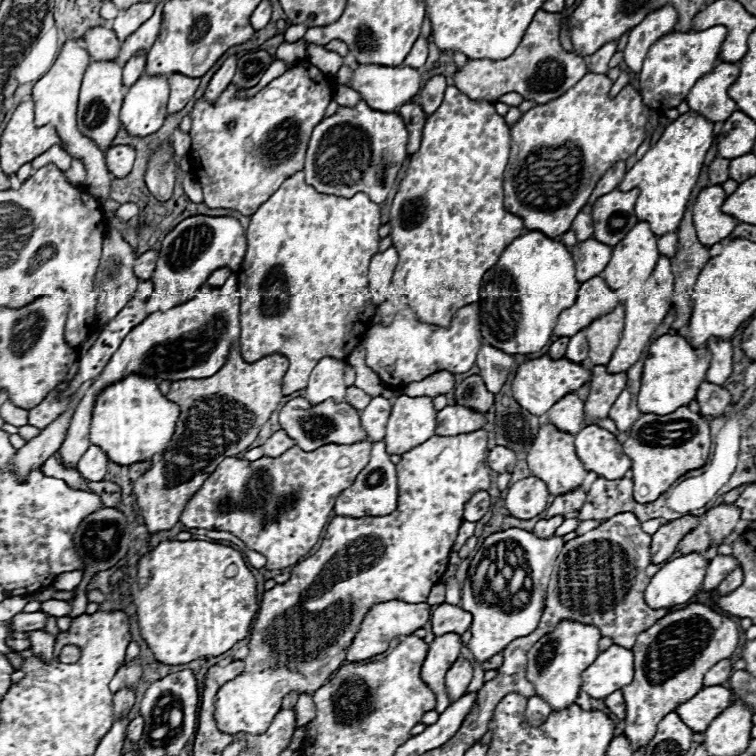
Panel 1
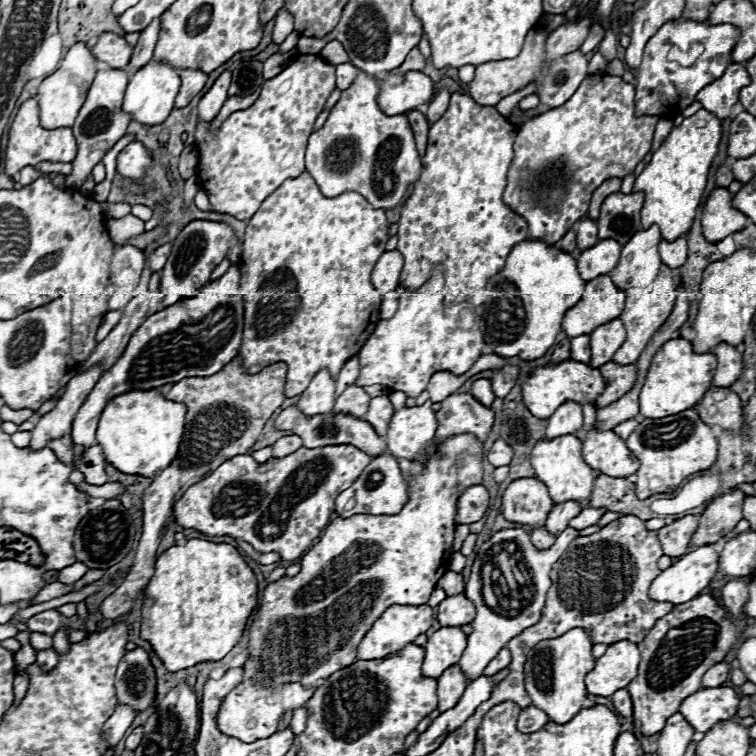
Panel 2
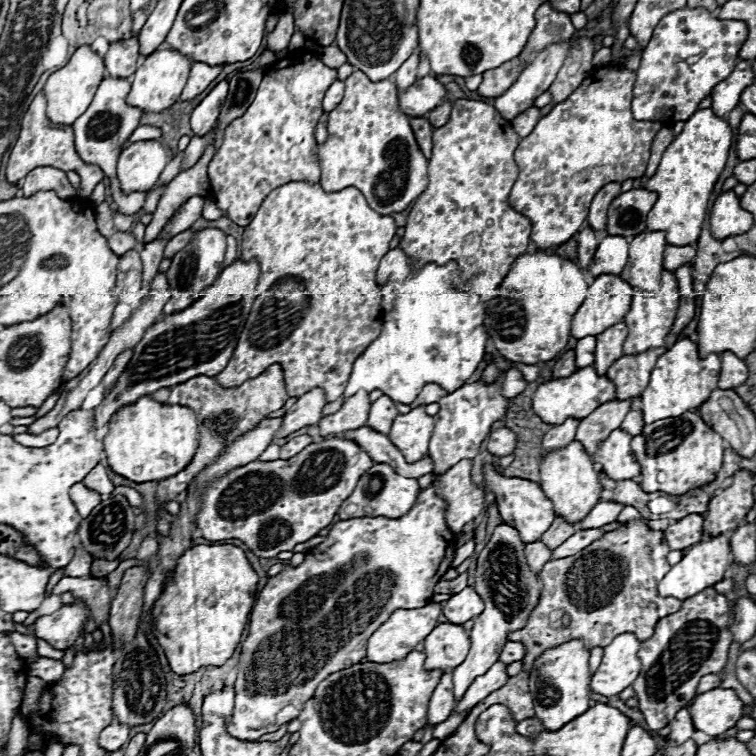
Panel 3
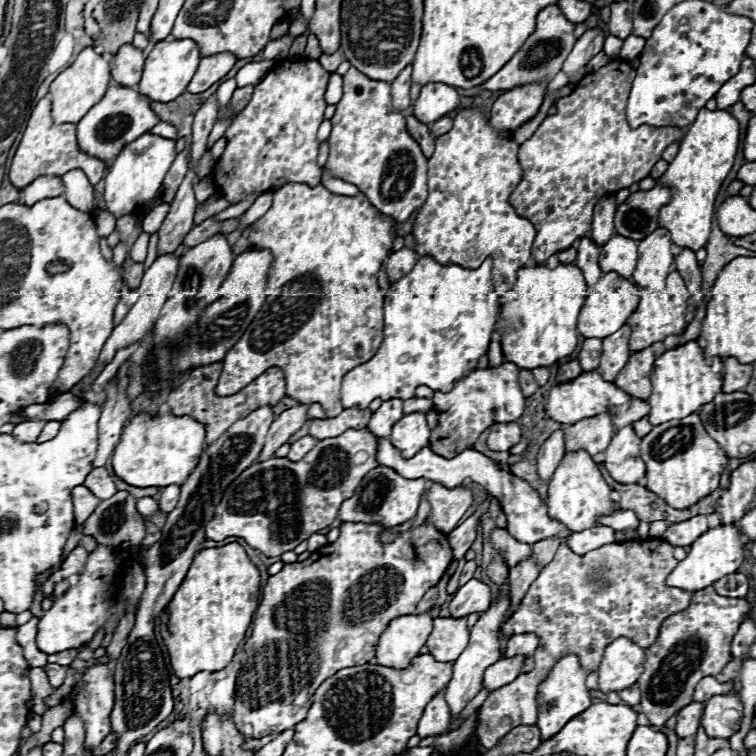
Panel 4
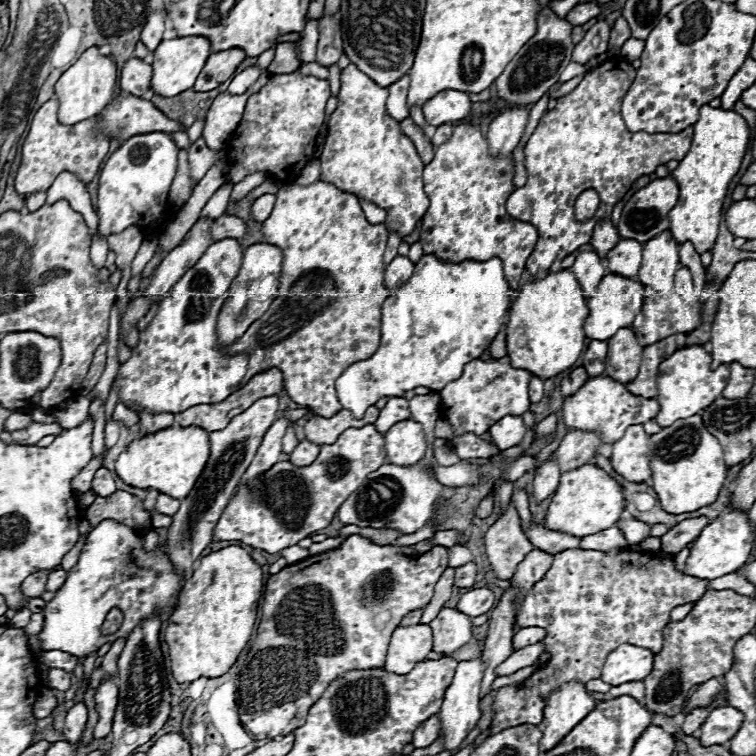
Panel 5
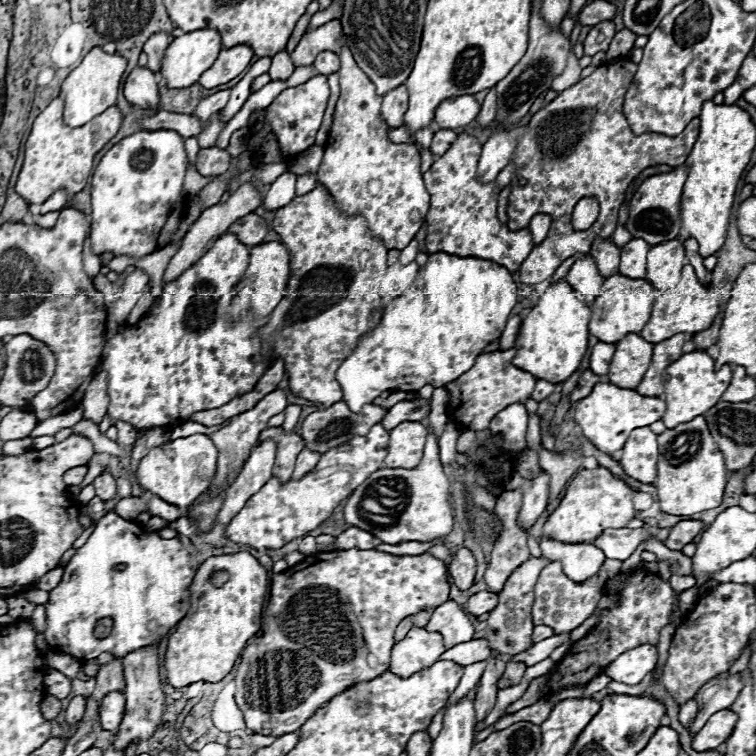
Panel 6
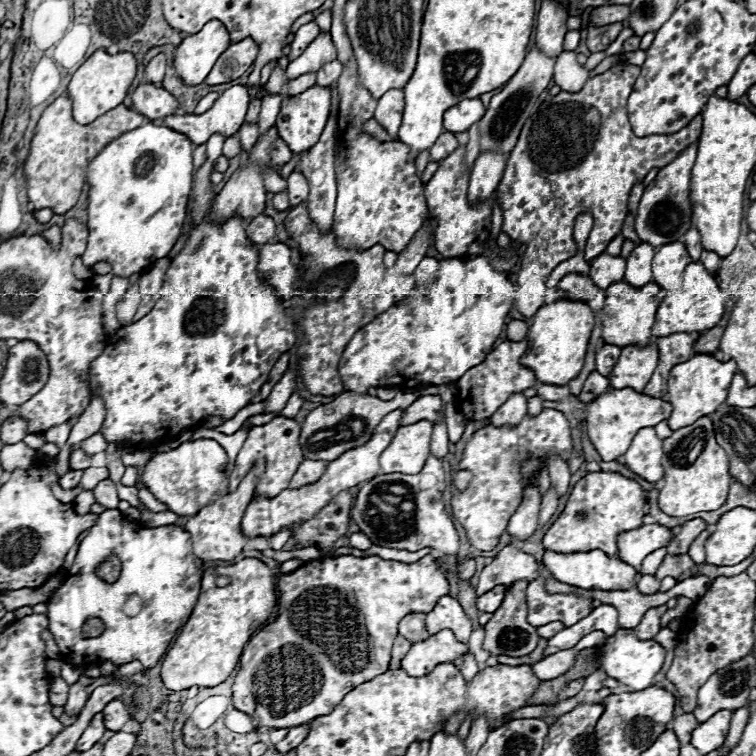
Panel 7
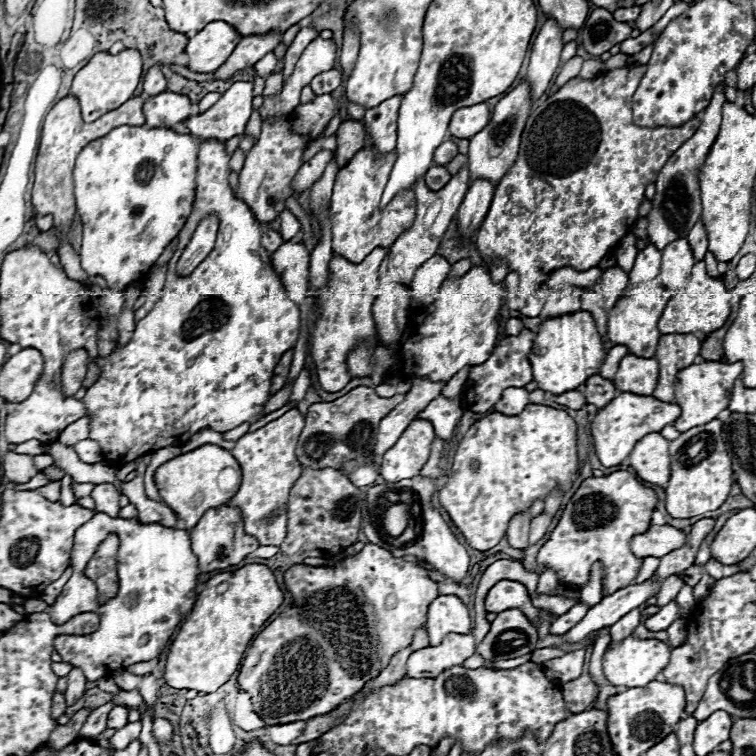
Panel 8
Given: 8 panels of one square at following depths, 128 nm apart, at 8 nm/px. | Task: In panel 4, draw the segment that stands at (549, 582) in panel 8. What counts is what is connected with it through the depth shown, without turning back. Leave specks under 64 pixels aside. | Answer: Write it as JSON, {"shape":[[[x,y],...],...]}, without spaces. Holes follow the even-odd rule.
{"shape":[[[382,438],[380,446],[378,446],[378,462],[388,466],[388,468],[394,468],[404,478],[426,478],[426,480],[438,482],[438,484],[442,484],[446,488],[456,488],[464,480],[470,478],[470,482],[476,482],[476,484],[484,486],[490,496],[500,500],[500,506],[502,506],[502,510],[506,512],[506,518],[508,518],[508,532],[520,542],[536,544],[536,542],[540,542],[544,538],[566,538],[568,534],[572,534],[564,524],[548,518],[546,504],[540,500],[538,492],[530,488],[528,482],[502,472],[498,466],[494,466],[494,462],[488,456],[484,456],[484,454],[480,454],[476,450],[464,450],[456,458],[440,458],[430,448],[424,448],[414,458],[404,460],[400,456],[400,452],[386,438]]]}

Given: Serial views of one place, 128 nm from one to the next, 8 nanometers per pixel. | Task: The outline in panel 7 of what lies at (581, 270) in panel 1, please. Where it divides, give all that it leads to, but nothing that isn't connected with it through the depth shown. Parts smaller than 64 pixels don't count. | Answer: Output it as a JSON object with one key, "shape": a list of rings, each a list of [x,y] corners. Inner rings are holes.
{"shape":[[[646,242],[638,244],[626,260],[626,274],[620,284],[628,284],[628,286],[646,286],[644,282],[656,284],[652,272],[652,260],[654,260],[654,248],[648,246]],[[628,282],[632,282],[632,285]]]}

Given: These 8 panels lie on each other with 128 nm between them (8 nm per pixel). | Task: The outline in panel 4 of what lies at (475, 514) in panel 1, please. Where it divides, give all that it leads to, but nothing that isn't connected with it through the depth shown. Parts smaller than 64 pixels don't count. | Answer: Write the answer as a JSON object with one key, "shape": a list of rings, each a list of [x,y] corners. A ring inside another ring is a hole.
{"shape":[[[432,484],[428,492],[428,502],[432,506],[432,512],[430,512],[432,526],[448,534],[458,526],[460,518],[470,508],[472,494],[464,486],[444,488],[440,484]]]}

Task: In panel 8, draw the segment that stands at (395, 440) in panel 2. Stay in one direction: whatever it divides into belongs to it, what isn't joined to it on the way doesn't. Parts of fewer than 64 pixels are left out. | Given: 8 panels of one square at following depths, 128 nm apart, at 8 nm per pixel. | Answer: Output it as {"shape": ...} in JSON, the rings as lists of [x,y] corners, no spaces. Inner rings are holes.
{"shape":[[[416,418],[398,438],[398,442],[384,454],[380,476],[386,482],[400,482],[418,476],[430,456],[434,428],[428,420]]]}

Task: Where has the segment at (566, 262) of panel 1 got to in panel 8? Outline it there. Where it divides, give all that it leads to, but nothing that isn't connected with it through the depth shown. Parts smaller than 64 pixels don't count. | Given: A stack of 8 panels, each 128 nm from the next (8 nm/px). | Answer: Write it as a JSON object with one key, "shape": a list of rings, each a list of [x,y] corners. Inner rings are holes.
{"shape":[[[574,312],[570,316],[550,318],[542,322],[528,358],[534,370],[534,380],[538,388],[544,390],[546,394],[558,396],[558,394],[576,390],[592,374],[600,372],[600,366],[604,364],[604,358],[606,358],[606,346],[602,344],[602,338],[596,330],[596,324],[590,312]]]}

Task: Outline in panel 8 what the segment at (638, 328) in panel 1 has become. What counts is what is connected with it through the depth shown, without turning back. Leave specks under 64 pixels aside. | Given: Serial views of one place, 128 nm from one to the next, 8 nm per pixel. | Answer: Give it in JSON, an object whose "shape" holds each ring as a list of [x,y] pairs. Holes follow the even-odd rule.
{"shape":[[[696,262],[692,268],[692,278],[688,288],[676,290],[670,302],[666,304],[666,310],[658,322],[658,330],[662,334],[710,334],[724,326],[724,322],[730,316],[730,296],[724,284],[718,278],[712,278],[706,274],[704,262]]]}

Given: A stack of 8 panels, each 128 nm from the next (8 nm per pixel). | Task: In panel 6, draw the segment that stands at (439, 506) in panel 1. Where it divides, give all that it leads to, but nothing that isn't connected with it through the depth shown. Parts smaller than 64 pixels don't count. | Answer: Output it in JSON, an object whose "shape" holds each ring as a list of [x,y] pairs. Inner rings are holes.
{"shape":[[[358,548],[332,550],[332,552],[316,552],[306,560],[302,560],[302,564],[298,564],[296,568],[294,572],[292,568],[284,570],[272,580],[270,600],[266,606],[266,614],[272,616],[272,622],[270,626],[264,626],[262,634],[252,638],[250,644],[244,648],[234,678],[238,688],[234,696],[236,704],[244,712],[246,726],[256,734],[282,736],[288,732],[296,732],[324,702],[330,702],[336,694],[340,694],[340,690],[346,690],[356,682],[368,682],[378,674],[386,672],[390,668],[390,652],[394,646],[396,626],[416,612],[434,610],[436,606],[440,606],[440,602],[446,602],[450,594],[446,564],[430,554],[392,556],[378,550],[358,550]],[[432,574],[434,574],[434,602],[432,602],[432,582],[428,582]],[[424,586],[428,586],[428,594],[424,594]],[[340,598],[350,600],[352,612],[356,616],[348,610],[348,606],[344,606],[344,602],[340,602]],[[420,598],[428,598],[428,606],[424,606]],[[360,626],[364,638],[360,638]],[[364,642],[368,648],[364,650],[364,654],[368,654],[366,662],[362,662],[360,654],[356,654],[356,650],[360,650]]]}

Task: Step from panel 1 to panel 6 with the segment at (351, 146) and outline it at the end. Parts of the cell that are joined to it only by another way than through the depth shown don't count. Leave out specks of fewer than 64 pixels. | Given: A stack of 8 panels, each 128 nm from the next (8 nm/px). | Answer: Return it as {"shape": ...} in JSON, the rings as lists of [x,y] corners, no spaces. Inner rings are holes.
{"shape":[[[340,34],[340,98],[336,102],[336,110],[334,110],[334,122],[332,122],[332,130],[326,142],[326,150],[324,150],[324,158],[318,170],[318,178],[320,182],[330,190],[332,198],[336,200],[336,204],[340,206],[342,214],[346,216],[362,216],[370,228],[370,232],[384,240],[384,246],[388,250],[396,248],[396,250],[404,250],[404,246],[408,246],[408,242],[416,236],[416,232],[420,230],[420,226],[424,224],[428,206],[430,206],[430,194],[424,188],[424,180],[422,180],[422,172],[420,172],[420,152],[416,148],[416,144],[394,144],[388,140],[386,132],[390,130],[386,126],[386,122],[382,122],[380,118],[380,104],[382,104],[382,96],[376,94],[374,84],[368,80],[368,76],[356,66],[348,46],[346,46],[346,36]]]}

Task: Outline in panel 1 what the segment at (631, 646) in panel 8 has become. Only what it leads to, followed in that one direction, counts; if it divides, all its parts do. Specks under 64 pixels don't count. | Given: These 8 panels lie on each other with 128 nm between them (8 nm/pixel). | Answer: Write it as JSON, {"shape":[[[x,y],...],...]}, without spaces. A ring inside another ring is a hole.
{"shape":[[[612,644],[594,664],[582,674],[582,690],[592,698],[606,698],[608,694],[630,684],[634,678],[634,654],[628,648]]]}

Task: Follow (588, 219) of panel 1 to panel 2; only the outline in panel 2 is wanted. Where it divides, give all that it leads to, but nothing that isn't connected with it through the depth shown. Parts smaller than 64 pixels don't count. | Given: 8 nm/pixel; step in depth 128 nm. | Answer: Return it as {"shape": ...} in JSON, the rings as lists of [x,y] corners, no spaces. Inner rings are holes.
{"shape":[[[582,220],[576,230],[576,240],[580,250],[588,250],[588,246],[594,246],[598,242],[598,228],[594,220]]]}

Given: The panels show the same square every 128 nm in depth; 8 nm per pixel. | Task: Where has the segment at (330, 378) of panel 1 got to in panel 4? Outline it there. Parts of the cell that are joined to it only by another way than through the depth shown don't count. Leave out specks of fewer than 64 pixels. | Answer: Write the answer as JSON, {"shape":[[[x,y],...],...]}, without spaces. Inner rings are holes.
{"shape":[[[300,404],[300,406],[294,406],[290,410],[284,410],[270,426],[268,430],[268,436],[266,436],[266,444],[264,444],[264,450],[260,452],[258,460],[256,462],[264,462],[268,458],[274,458],[274,452],[284,444],[288,442],[288,438],[308,420],[306,418],[306,408],[308,404]]]}

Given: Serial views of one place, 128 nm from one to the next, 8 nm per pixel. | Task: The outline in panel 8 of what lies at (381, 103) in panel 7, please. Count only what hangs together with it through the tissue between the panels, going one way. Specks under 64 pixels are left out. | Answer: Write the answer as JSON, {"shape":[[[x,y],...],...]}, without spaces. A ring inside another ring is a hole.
{"shape":[[[392,96],[378,104],[376,108],[366,110],[364,124],[372,138],[372,148],[378,154],[388,154],[396,148],[396,120],[402,96]]]}

